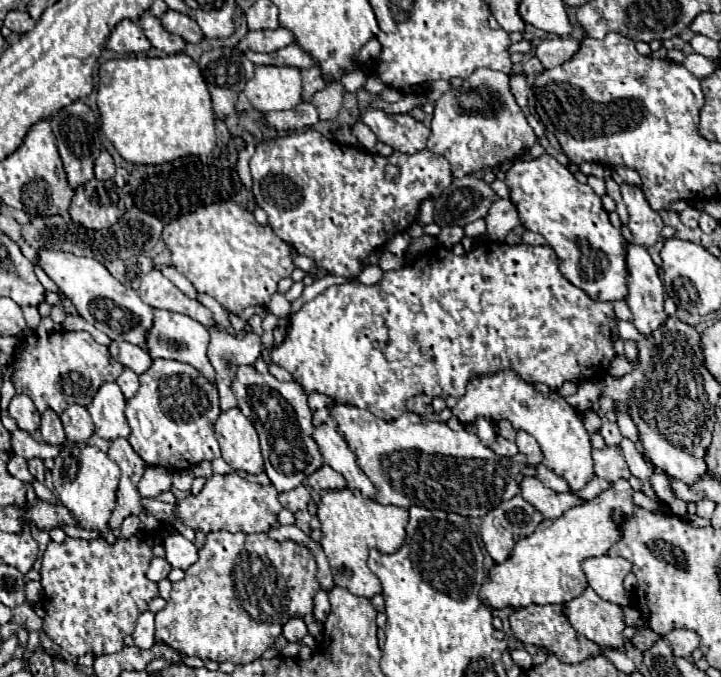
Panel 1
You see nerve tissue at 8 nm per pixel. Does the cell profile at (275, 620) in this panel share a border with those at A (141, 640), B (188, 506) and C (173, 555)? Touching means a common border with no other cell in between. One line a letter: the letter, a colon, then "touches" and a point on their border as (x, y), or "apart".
A: touches (155, 628)
B: touches (236, 531)
C: touches (195, 561)

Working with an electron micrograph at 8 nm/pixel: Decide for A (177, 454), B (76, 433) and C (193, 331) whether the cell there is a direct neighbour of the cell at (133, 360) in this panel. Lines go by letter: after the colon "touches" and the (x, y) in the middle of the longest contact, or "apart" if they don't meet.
A: touches (147, 369)
B: apart
C: touches (149, 354)

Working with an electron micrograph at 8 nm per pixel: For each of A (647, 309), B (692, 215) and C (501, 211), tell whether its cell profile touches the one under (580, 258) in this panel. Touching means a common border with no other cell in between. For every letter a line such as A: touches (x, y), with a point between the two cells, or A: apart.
A: touches (626, 270)
B: apart
C: touches (516, 210)

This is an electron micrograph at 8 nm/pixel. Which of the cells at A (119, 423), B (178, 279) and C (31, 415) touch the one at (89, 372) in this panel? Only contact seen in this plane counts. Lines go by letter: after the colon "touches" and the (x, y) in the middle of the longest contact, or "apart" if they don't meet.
A: touches (98, 390)
B: apart
C: touches (32, 401)

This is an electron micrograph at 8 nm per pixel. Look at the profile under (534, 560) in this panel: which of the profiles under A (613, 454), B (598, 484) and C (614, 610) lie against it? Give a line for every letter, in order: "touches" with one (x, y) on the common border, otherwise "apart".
A: touches (621, 479)
B: touches (601, 493)
C: touches (576, 596)

